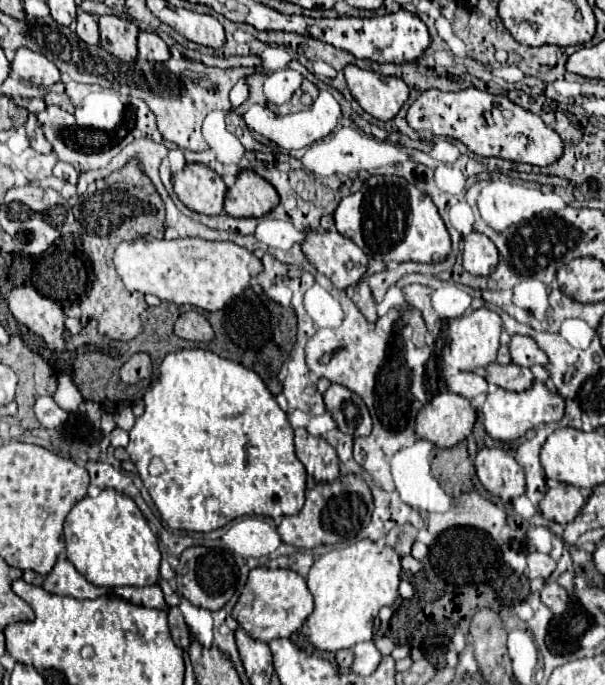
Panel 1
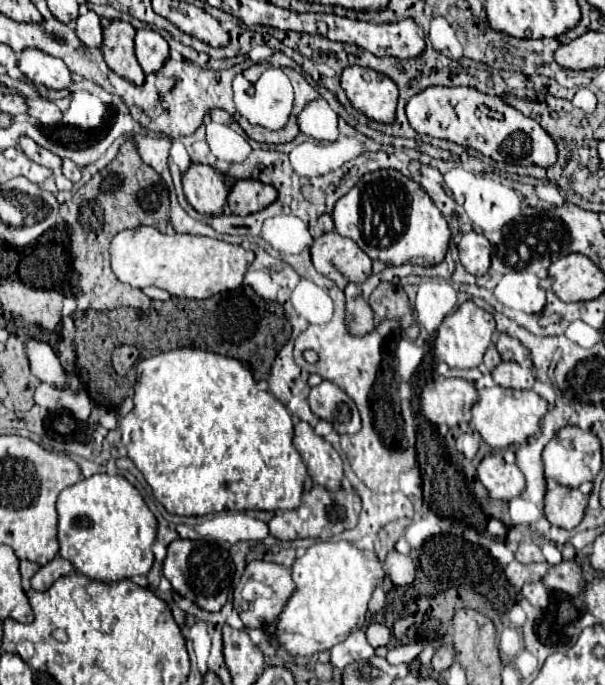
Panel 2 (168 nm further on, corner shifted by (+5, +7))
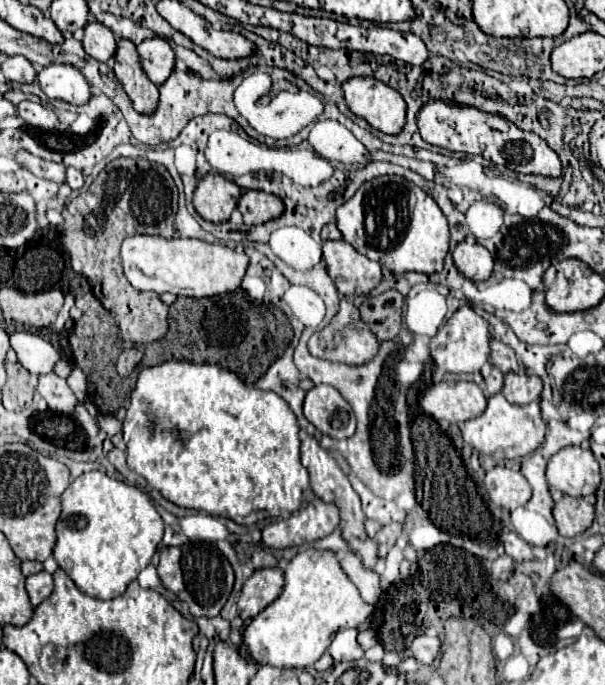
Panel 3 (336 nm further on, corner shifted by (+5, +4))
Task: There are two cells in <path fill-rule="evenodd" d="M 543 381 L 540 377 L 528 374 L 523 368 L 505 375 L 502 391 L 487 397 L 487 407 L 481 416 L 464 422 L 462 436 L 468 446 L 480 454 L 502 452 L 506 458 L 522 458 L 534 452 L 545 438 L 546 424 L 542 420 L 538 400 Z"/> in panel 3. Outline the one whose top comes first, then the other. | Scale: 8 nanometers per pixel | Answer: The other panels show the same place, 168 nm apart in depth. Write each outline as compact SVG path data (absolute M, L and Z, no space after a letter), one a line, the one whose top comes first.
M523 368L505 375L501 393L510 404L524 406L540 398L543 381L540 377L528 374Z
M502 393L487 397L487 407L484 413L464 422L464 428L462 428L464 442L480 454L502 452L510 460L531 454L542 445L546 431L545 420L542 420L538 404L535 401L524 406L510 404Z

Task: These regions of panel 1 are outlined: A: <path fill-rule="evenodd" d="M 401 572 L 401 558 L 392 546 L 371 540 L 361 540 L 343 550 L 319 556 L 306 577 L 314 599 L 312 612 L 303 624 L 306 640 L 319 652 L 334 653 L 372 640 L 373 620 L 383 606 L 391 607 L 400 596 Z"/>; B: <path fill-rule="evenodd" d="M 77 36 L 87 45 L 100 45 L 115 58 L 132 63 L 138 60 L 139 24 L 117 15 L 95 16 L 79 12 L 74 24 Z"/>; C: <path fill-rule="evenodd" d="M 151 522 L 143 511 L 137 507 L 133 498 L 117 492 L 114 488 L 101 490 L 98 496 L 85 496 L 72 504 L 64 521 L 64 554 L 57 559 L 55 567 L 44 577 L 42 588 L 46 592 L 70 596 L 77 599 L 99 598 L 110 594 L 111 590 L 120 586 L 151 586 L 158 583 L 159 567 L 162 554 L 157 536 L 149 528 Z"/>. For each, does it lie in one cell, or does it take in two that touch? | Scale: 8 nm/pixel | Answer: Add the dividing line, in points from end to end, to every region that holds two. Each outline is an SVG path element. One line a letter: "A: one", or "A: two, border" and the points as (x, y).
A: one
B: two, border (98, 17), (97, 25), (100, 44)
C: two, border (64, 553), (72, 565), (89, 581), (94, 585), (107, 587), (110, 590)

